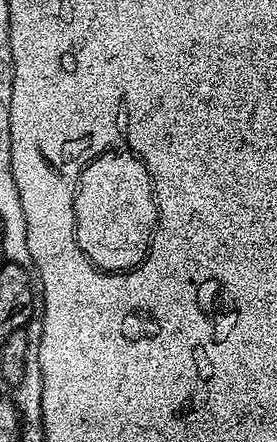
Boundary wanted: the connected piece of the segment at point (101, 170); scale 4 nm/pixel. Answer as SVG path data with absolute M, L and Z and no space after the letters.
M110 149L82 168L75 205L76 241L98 270L120 273L145 259L157 227L159 210L150 171L140 158L125 149Z

